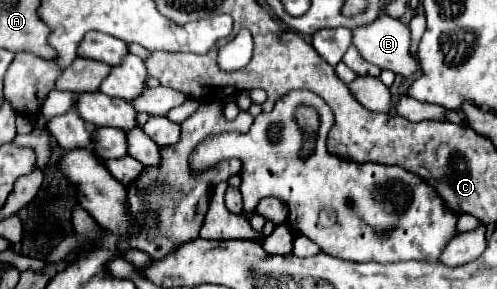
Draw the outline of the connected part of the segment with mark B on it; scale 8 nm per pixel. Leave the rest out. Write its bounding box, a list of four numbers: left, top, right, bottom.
[352,16,420,78]

